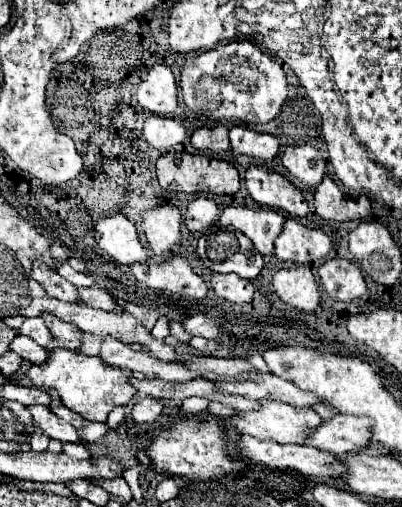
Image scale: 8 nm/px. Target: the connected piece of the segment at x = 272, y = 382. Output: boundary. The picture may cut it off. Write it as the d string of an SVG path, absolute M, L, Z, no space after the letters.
M265 374L259 382L215 382L215 386L225 394L239 394L251 400L277 400L291 406L313 406L321 402L319 396L303 392L295 384L273 374Z

